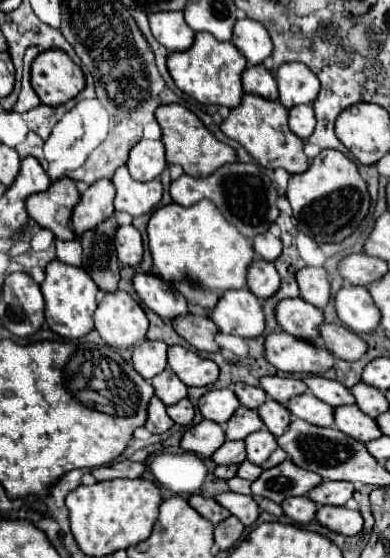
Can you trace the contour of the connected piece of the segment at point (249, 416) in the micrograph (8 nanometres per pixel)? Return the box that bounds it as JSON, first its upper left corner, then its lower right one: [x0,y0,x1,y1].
[225,406,265,440]

